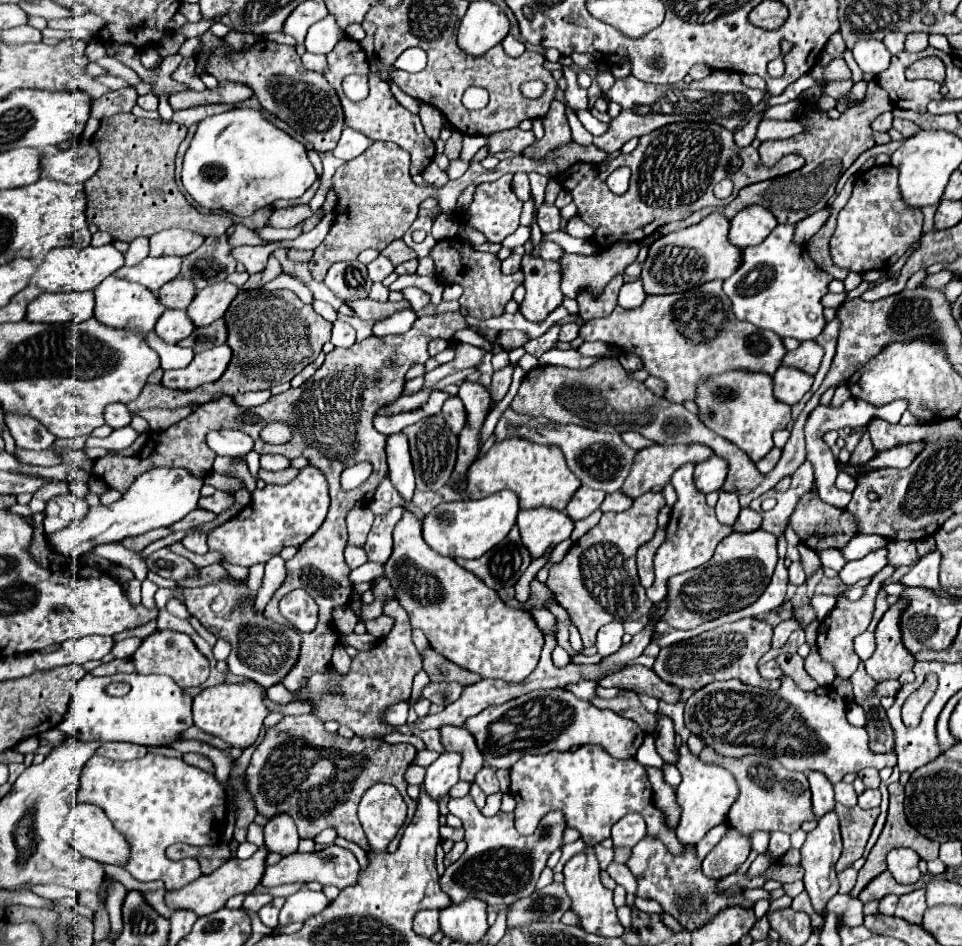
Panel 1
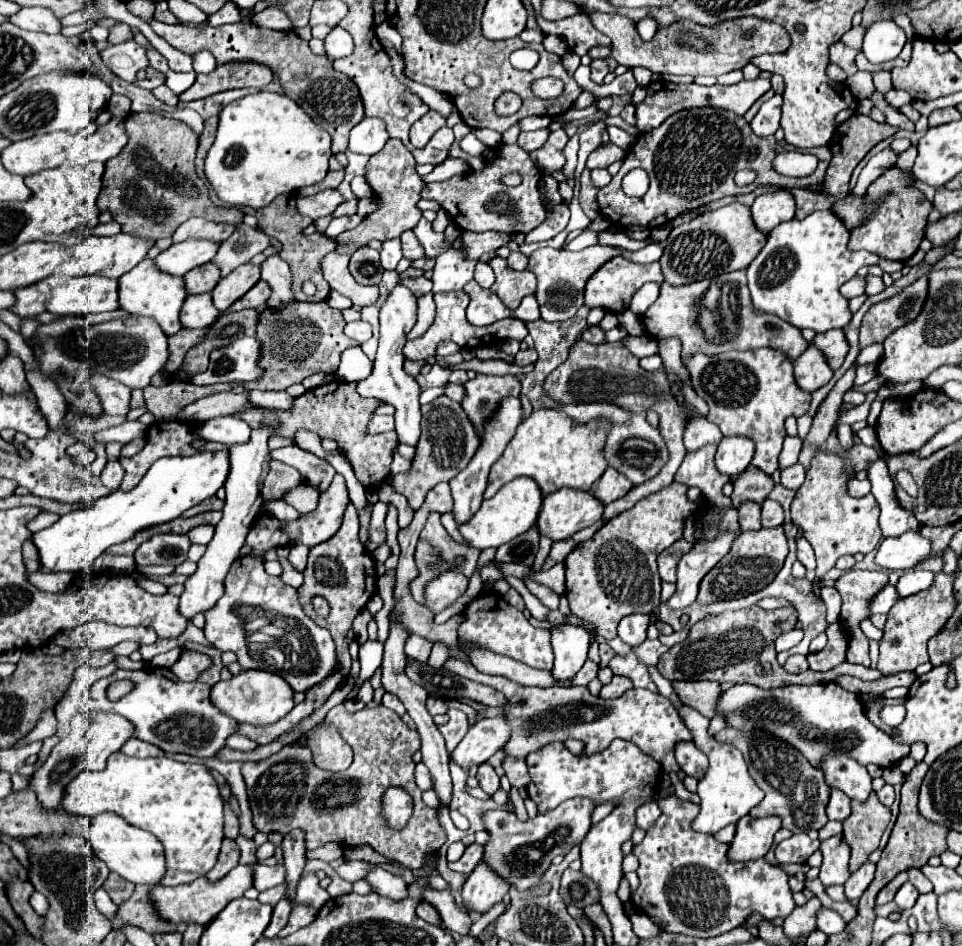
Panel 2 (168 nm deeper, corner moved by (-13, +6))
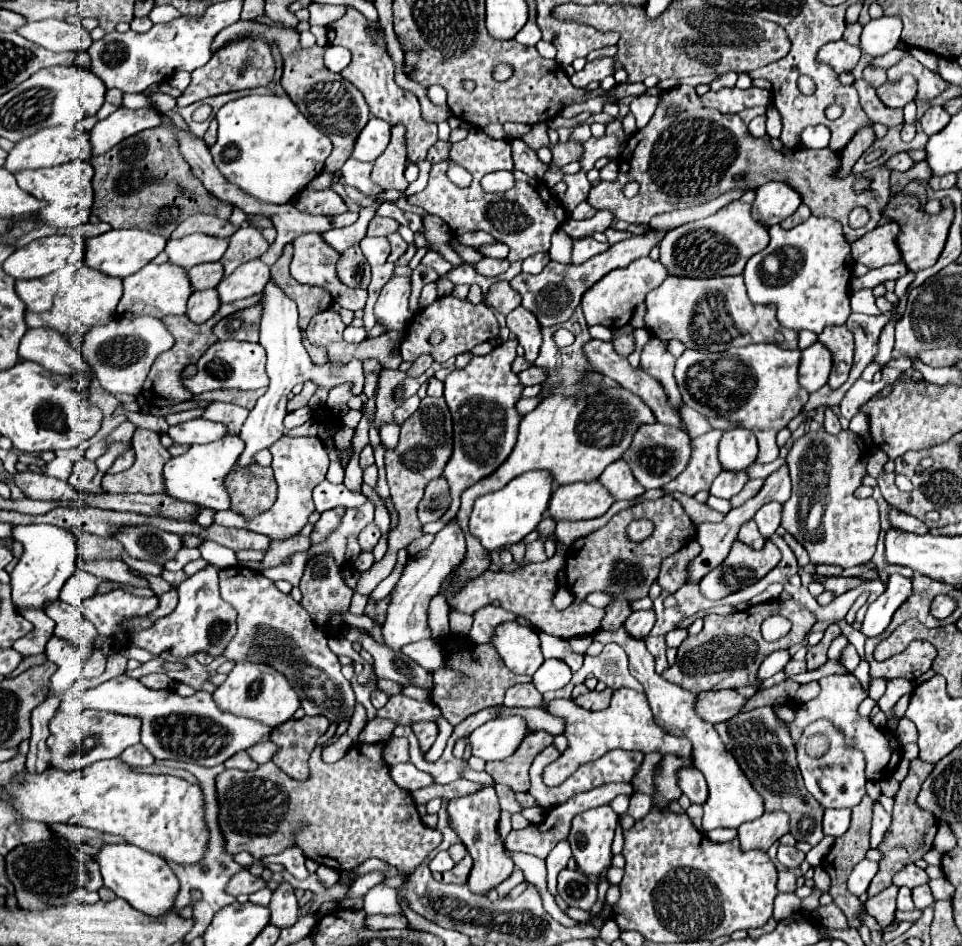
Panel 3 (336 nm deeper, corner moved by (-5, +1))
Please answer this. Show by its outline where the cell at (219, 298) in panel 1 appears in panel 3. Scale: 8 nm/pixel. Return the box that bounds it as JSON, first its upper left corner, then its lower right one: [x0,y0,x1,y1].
[216,259,270,303]

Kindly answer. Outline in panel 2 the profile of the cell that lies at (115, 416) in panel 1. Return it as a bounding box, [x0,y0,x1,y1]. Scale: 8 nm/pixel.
[90,374,130,414]

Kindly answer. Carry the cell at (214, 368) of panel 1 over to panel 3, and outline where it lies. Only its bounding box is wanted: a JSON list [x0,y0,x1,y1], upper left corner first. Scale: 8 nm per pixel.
[184,341,268,395]

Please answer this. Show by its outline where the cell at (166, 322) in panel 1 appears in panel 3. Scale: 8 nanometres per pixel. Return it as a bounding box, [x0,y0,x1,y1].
[186,289,220,323]

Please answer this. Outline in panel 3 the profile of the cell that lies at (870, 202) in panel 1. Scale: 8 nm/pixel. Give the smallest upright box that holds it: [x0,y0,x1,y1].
[852,223,902,269]

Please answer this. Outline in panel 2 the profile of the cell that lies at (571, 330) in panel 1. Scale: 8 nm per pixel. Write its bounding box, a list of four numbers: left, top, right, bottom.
[582,326,606,344]

